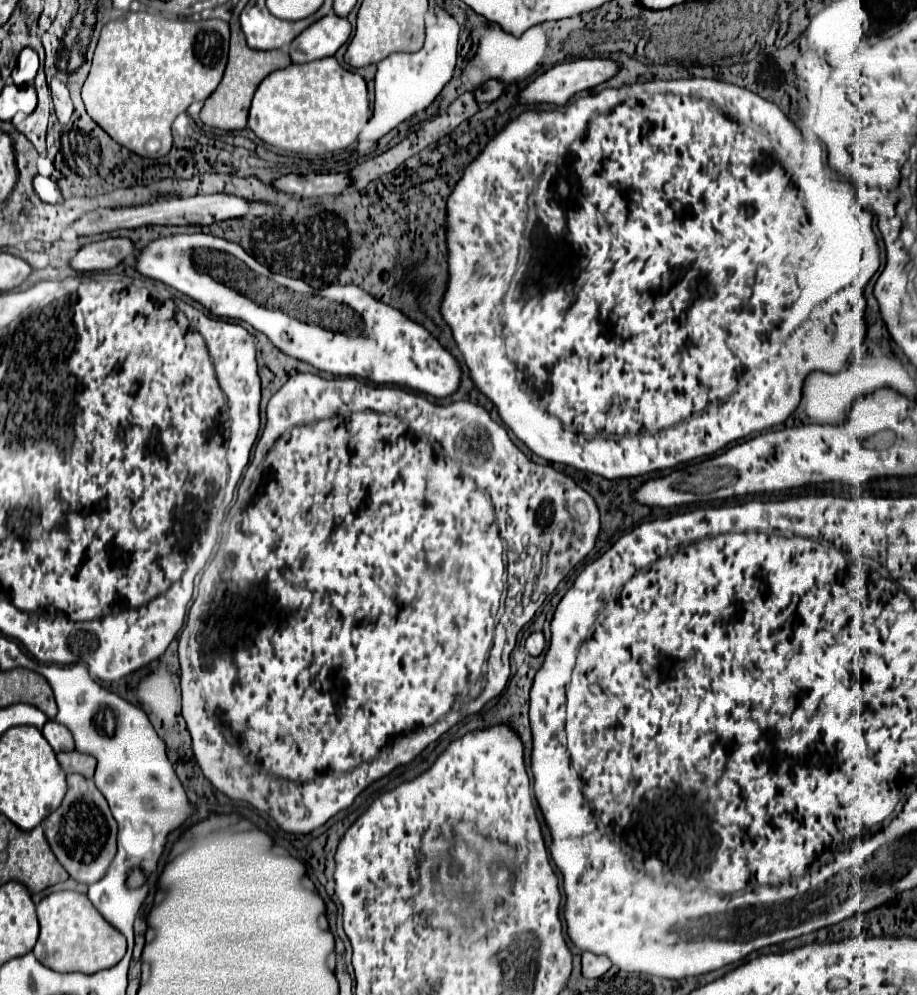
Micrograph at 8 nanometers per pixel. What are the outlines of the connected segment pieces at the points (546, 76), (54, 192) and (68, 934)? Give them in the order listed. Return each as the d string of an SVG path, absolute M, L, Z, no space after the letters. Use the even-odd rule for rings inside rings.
M594 58L594 60L574 60L574 62L564 62L564 64L556 64L554 68L546 70L544 74L540 74L534 82L530 82L524 90L520 90L518 94L518 104L524 106L538 106L538 104L554 104L554 106L564 106L574 94L582 92L582 90L590 90L602 82L606 82L608 78L612 78L616 74L616 64L612 60L602 60L602 58Z
M36 176L36 178L34 178L34 190L36 190L36 194L40 196L40 200L44 200L44 202L56 204L56 202L62 200L62 192L60 192L58 184L52 182L50 178Z
M72 890L54 892L38 904L40 936L34 946L34 956L56 972L84 972L94 974L116 966L126 952L126 938L108 920L104 920L86 894Z

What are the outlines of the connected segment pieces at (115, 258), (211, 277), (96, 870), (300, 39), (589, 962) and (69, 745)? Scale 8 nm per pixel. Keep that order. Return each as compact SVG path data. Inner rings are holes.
M108 238L84 246L72 258L72 266L80 272L110 270L132 256L134 256L134 242L130 238Z
M180 234L158 238L138 254L136 268L140 274L160 280L200 302L218 318L232 318L250 324L254 330L266 334L270 342L284 354L312 364L322 372L334 376L358 376L376 384L402 384L434 398L448 398L460 388L462 368L458 360L424 326L406 318L400 310L378 302L358 286L332 284L328 288L314 288L304 280L274 274L266 266L258 264L238 244L212 234Z
M68 774L66 782L68 792L64 796L64 802L42 822L44 836L58 862L70 874L70 878L82 884L94 884L106 874L110 862L116 856L118 824L94 780L80 774Z
M330 12L292 40L290 58L294 64L304 64L318 58L334 56L336 50L348 40L350 32L350 22Z
M584 952L582 954L582 974L584 974L584 978L598 978L608 968L610 968L610 960L608 958L596 956L592 952Z
M48 720L42 728L42 734L44 738L48 740L48 744L52 746L54 752L70 752L74 750L74 740L72 740L72 734L66 726L54 722L54 720Z

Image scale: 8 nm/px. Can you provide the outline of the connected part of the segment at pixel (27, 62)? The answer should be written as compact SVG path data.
M24 48L18 56L18 66L16 70L12 70L12 80L16 86L22 86L22 84L28 84L34 80L38 72L38 54L36 50L32 48Z

